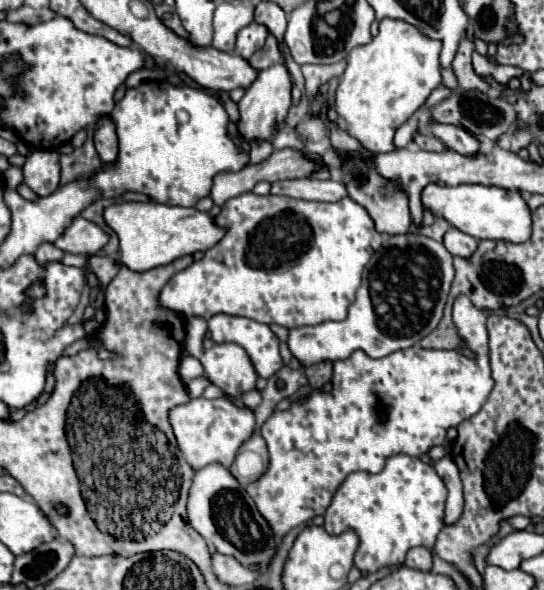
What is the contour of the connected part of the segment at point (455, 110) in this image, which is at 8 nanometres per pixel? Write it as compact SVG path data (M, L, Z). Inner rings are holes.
M454 89L450 97L446 97L444 101L440 101L438 105L434 105L430 109L430 117L434 123L446 123L446 125L456 125L456 127L464 127L468 133L472 133L478 141L482 139L490 139L492 143L496 143L504 133L508 133L518 119L516 113L516 105L510 103L504 97L488 97L482 91L466 91L466 89Z

